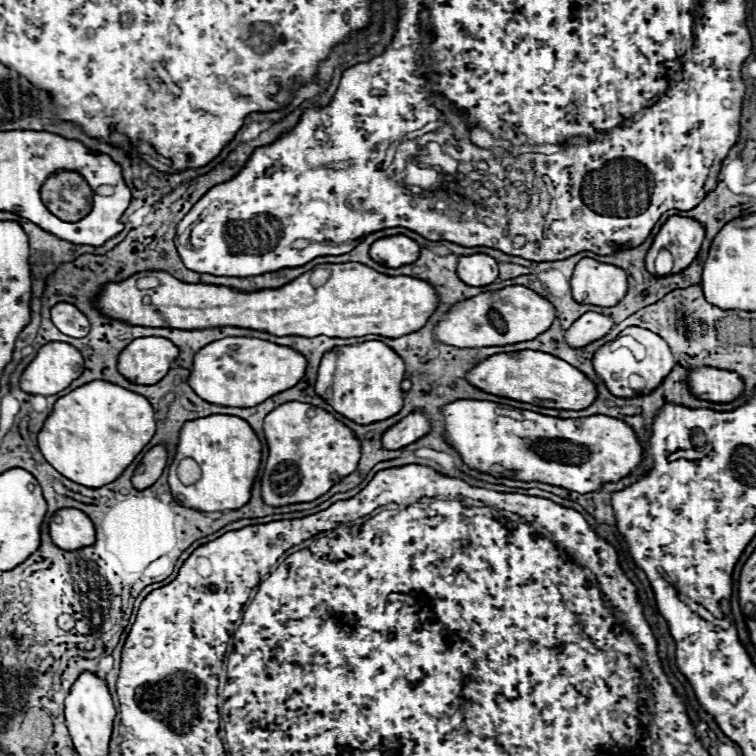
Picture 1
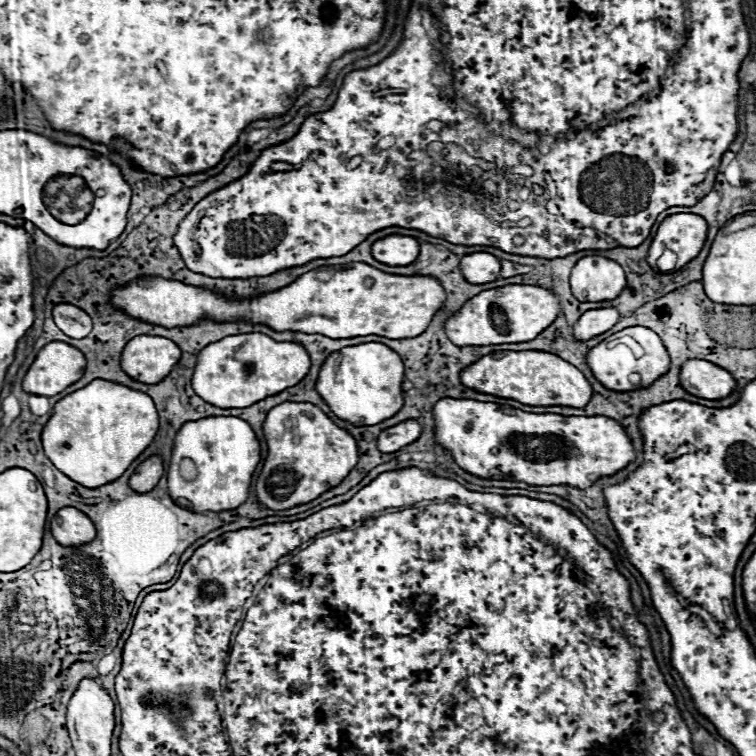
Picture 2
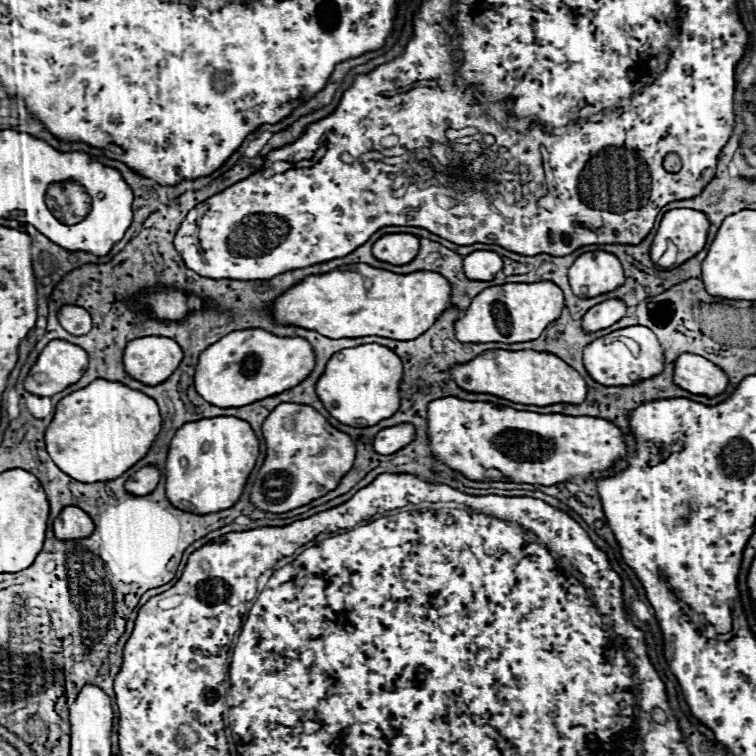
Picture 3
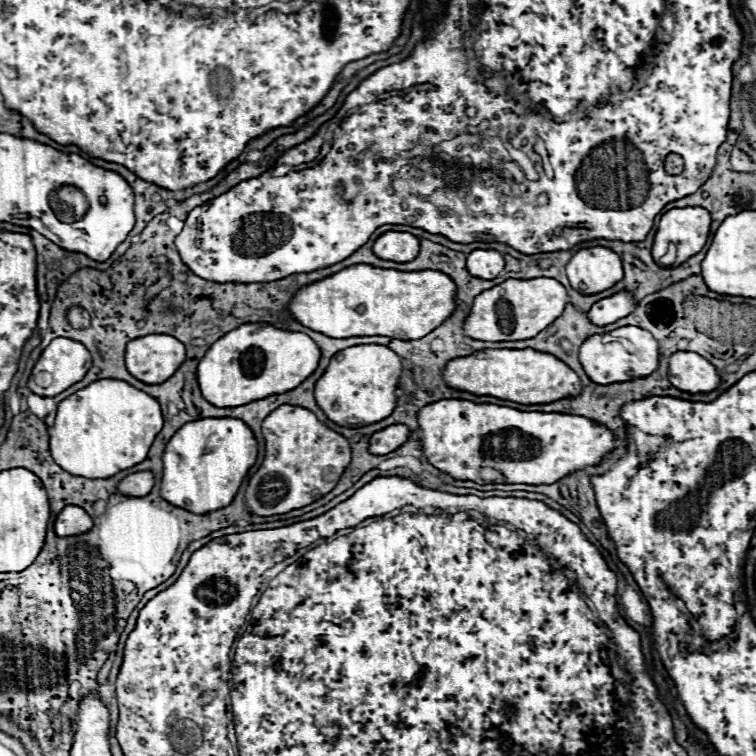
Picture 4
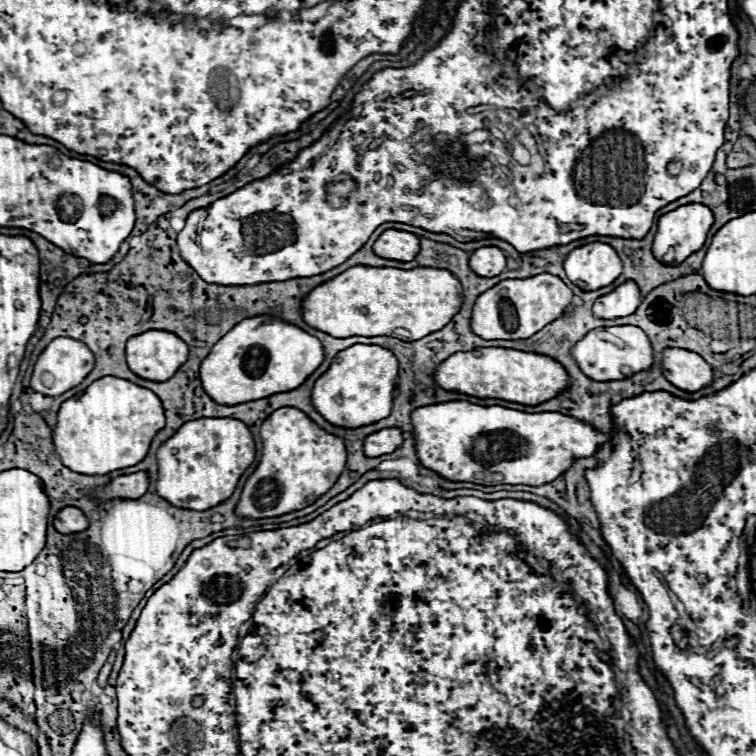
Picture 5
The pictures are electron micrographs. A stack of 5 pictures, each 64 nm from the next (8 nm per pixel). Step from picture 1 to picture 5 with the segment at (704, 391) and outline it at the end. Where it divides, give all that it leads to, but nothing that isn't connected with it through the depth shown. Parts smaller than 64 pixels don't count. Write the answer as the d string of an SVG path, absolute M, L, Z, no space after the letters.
M666 348L662 352L664 376L684 392L696 392L712 384L712 366L696 352Z

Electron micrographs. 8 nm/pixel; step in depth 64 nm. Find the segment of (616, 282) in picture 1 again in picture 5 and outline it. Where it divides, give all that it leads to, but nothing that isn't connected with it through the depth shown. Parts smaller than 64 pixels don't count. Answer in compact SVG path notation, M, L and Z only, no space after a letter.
M586 244L576 248L564 260L564 270L572 284L592 292L610 286L622 274L622 260L608 244Z

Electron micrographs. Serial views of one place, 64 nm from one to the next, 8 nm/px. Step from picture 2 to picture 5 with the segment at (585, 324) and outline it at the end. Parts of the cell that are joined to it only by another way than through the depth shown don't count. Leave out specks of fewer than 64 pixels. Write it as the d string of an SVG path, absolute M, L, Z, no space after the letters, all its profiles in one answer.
M624 282L614 292L606 294L606 296L600 296L594 302L592 312L600 320L624 318L624 316L630 316L632 312L636 312L640 302L642 302L642 296L640 296L638 286L634 282Z

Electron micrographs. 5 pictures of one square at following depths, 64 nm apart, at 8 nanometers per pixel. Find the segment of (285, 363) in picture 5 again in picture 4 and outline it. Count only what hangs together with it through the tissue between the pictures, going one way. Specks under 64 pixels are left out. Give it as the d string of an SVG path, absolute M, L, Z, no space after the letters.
M242 324L208 348L198 364L196 376L200 392L208 402L218 408L234 408L296 388L316 370L318 360L320 350L306 334L264 324Z

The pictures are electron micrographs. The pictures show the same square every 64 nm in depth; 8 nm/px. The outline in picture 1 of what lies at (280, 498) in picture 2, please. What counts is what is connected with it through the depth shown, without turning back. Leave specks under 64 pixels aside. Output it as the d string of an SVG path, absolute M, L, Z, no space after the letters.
M286 402L272 410L264 420L264 434L268 442L268 460L262 476L262 498L270 506L286 506L286 504L298 504L298 502L312 502L326 494L334 484L338 484L344 476L352 474L360 460L360 440L354 436L354 432L336 420L332 414L328 414L322 408L316 408L312 404L304 402Z

